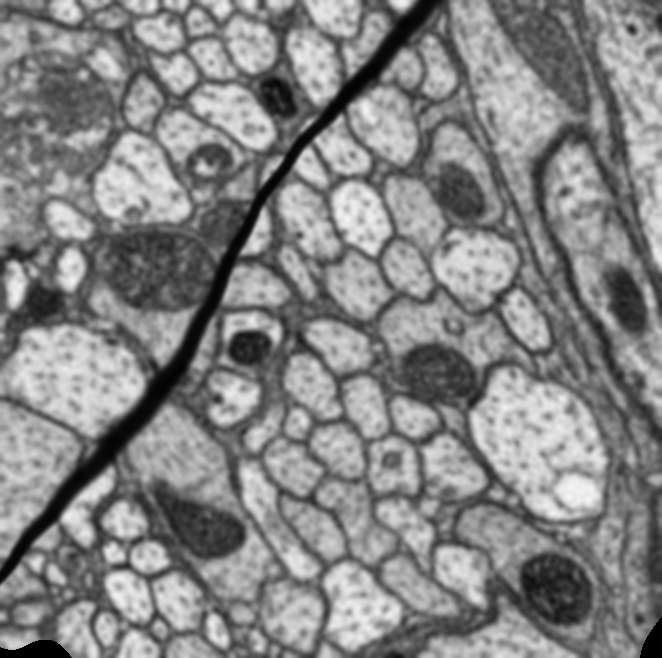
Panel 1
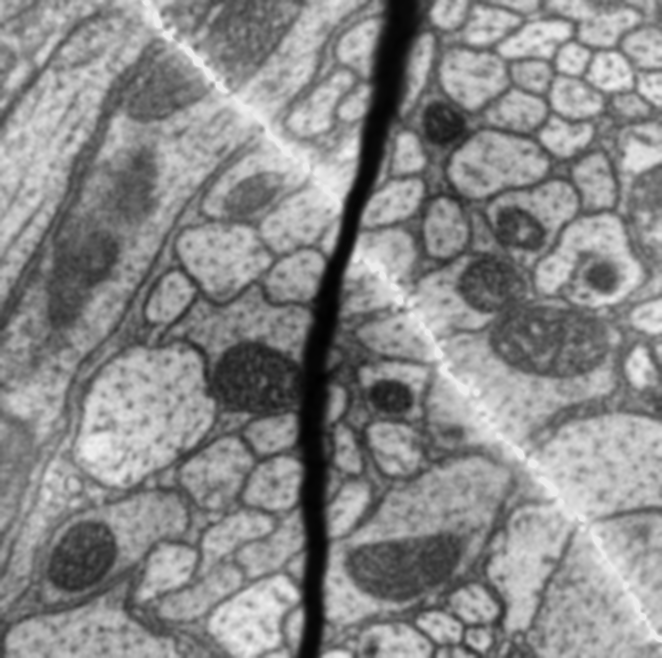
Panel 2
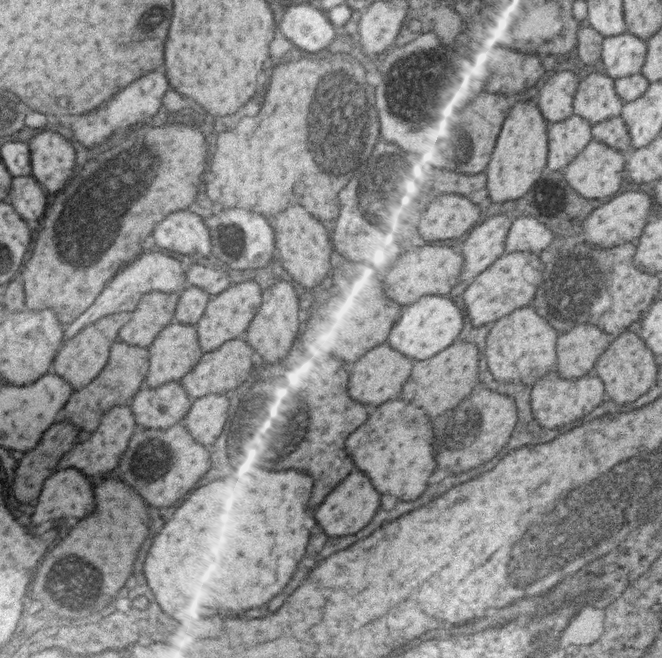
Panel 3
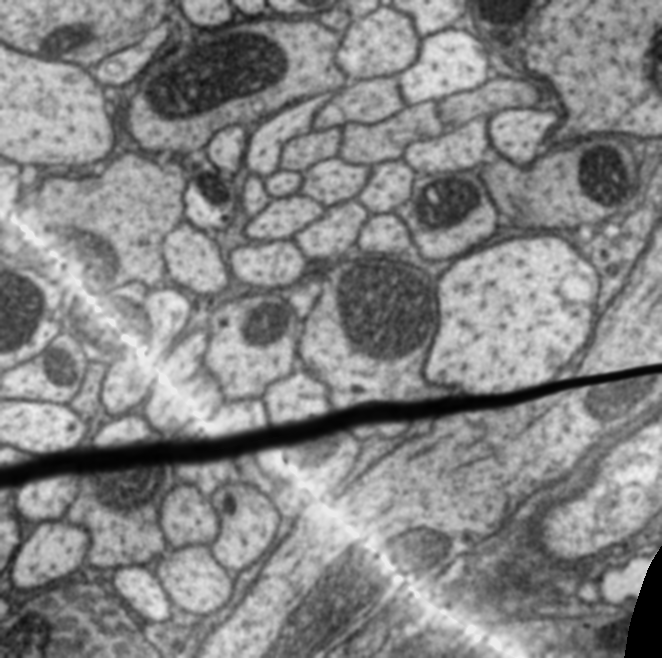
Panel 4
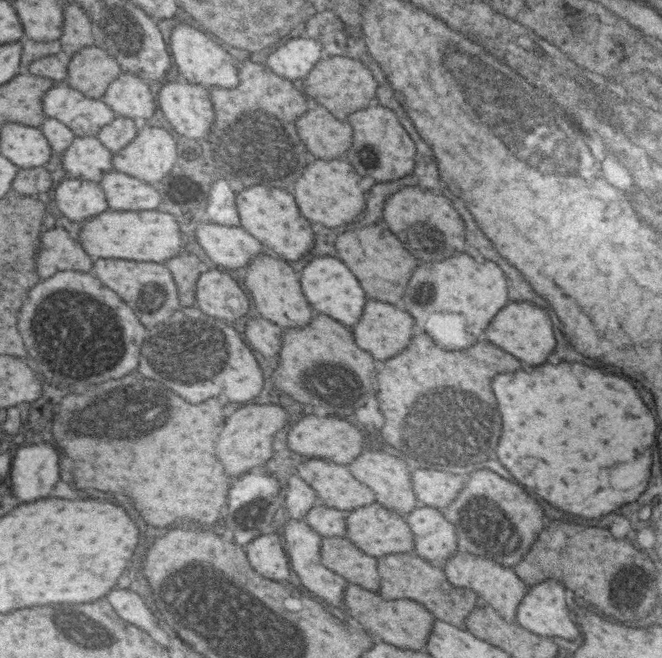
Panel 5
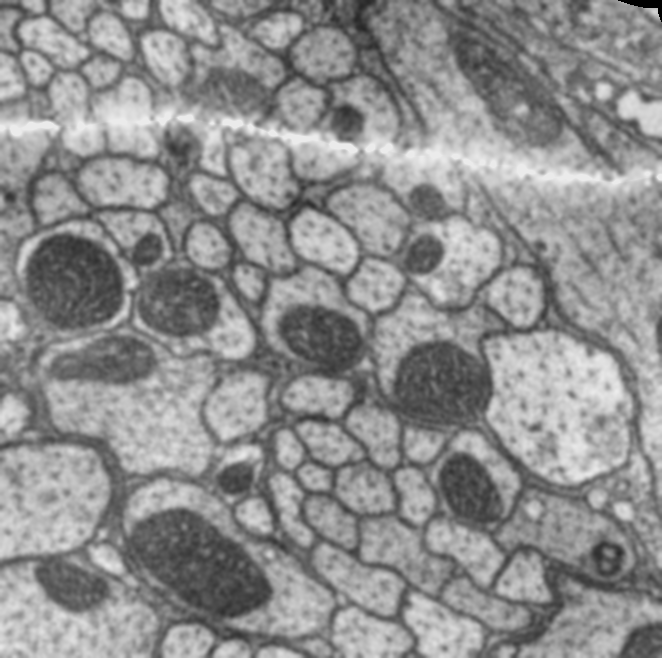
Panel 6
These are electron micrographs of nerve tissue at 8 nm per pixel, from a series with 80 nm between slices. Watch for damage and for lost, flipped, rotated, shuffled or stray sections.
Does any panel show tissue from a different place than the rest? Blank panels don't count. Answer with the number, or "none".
none

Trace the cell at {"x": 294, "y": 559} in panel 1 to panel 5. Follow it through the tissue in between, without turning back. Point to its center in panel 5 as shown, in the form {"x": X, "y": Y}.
{"x": 302, "y": 545}

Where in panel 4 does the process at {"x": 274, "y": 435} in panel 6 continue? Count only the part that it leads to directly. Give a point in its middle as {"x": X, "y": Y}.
{"x": 254, "y": 198}

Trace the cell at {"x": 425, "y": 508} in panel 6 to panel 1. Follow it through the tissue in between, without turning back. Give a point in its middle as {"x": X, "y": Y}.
{"x": 393, "y": 467}

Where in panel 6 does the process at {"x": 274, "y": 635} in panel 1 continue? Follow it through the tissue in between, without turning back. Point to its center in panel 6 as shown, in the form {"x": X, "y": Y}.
{"x": 369, "y": 644}

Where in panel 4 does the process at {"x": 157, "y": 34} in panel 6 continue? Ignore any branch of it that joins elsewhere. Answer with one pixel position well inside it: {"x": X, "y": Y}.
{"x": 49, "y": 487}

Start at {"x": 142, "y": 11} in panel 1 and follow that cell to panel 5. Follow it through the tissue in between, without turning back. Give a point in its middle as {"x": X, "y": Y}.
{"x": 27, "y": 147}

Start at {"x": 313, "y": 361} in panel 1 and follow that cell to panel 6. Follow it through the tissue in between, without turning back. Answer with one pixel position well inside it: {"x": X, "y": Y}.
{"x": 325, "y": 443}

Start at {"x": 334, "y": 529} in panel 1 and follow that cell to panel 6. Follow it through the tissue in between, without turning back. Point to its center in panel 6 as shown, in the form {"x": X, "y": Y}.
{"x": 377, "y": 591}

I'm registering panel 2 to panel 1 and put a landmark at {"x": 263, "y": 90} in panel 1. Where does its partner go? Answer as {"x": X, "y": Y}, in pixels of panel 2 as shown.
{"x": 453, "y": 127}

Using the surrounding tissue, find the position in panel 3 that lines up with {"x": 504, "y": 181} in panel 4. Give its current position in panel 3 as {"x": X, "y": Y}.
{"x": 118, "y": 496}

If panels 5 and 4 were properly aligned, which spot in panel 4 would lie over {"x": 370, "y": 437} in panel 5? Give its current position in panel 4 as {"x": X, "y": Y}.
{"x": 302, "y": 274}

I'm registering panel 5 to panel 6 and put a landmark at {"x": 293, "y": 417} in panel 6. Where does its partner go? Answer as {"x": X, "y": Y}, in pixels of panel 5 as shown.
{"x": 292, "y": 456}

